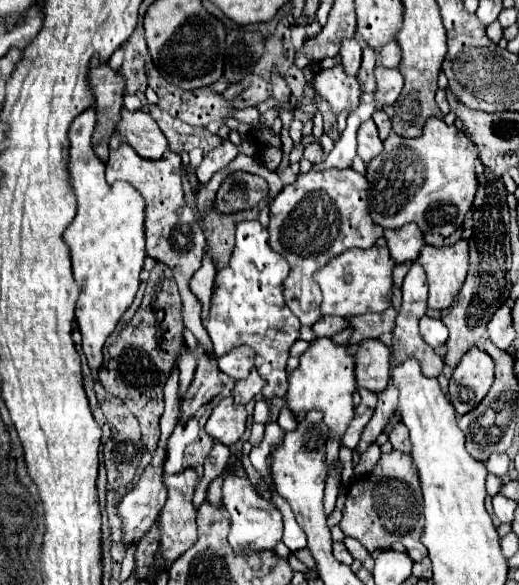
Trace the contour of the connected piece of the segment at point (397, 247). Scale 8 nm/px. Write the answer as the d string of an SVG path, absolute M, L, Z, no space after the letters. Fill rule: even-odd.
M413 223L403 225L401 229L389 229L389 231L385 229L383 237L387 241L387 247L391 251L393 261L397 261L397 263L415 261L419 257L421 247L425 245L421 231Z

